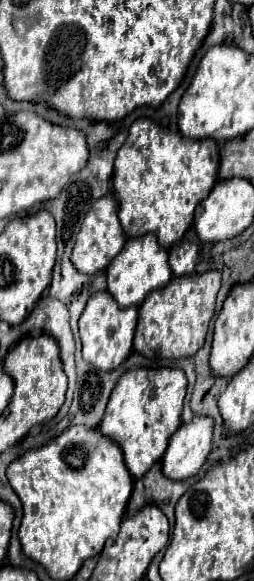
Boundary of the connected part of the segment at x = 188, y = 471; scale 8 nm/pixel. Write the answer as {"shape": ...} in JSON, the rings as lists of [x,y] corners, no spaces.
{"shape":[[[194,416],[188,424],[182,424],[170,438],[162,458],[164,476],[172,480],[192,478],[212,450],[212,428],[214,422],[206,416]]]}

